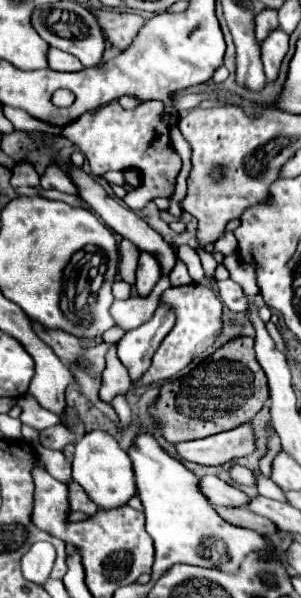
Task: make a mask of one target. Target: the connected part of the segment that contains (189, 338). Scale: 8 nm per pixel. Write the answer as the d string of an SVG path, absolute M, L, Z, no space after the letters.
M198 283L196 285L186 285L186 287L170 287L170 289L166 289L162 293L160 301L168 303L178 313L178 321L176 321L174 329L162 341L162 345L158 347L158 351L154 353L152 367L144 373L144 377L136 383L136 387L140 387L140 385L152 385L152 383L166 381L166 379L174 377L196 355L200 355L208 345L212 345L214 339L216 339L216 335L222 329L222 301L208 287L202 287Z

